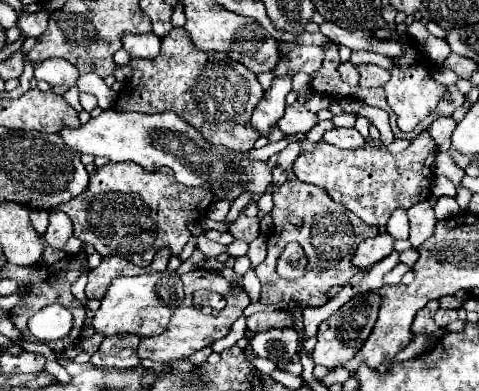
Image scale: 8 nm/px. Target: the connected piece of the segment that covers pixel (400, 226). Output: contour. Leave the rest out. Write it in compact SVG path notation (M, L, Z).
M395 210L387 222L385 232L389 236L393 236L395 240L405 240L409 236L409 220L407 220L407 212L405 210Z

